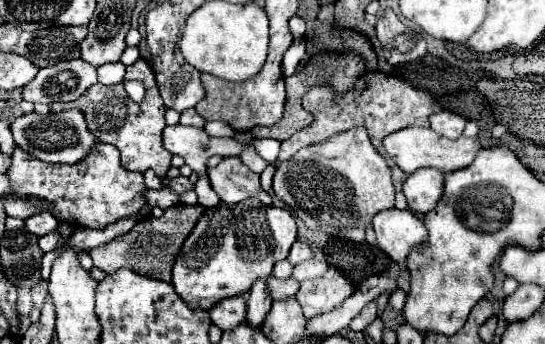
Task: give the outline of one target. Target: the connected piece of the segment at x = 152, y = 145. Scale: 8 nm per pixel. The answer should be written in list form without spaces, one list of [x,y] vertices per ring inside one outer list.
[[[139,58],[135,64],[131,64],[127,68],[125,80],[139,80],[139,82],[147,82],[147,94],[143,98],[141,104],[133,102],[123,84],[115,84],[115,86],[103,86],[103,84],[93,84],[81,98],[77,98],[75,102],[55,102],[51,104],[51,112],[61,112],[67,108],[81,108],[85,112],[85,120],[89,130],[105,144],[113,144],[119,148],[121,152],[121,164],[127,170],[135,170],[135,172],[145,172],[147,168],[153,168],[155,174],[159,178],[163,178],[171,166],[171,152],[163,148],[161,142],[161,132],[165,128],[165,106],[163,100],[159,98],[159,90],[155,86],[155,74],[149,66],[147,60]]]

